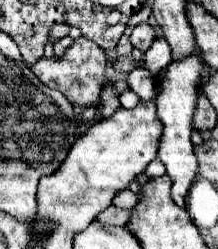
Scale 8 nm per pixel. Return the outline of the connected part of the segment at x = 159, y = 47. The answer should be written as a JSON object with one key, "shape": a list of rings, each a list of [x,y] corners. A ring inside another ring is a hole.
{"shape":[[[157,38],[155,44],[145,52],[147,70],[151,70],[155,76],[171,62],[171,46],[165,38]]]}

